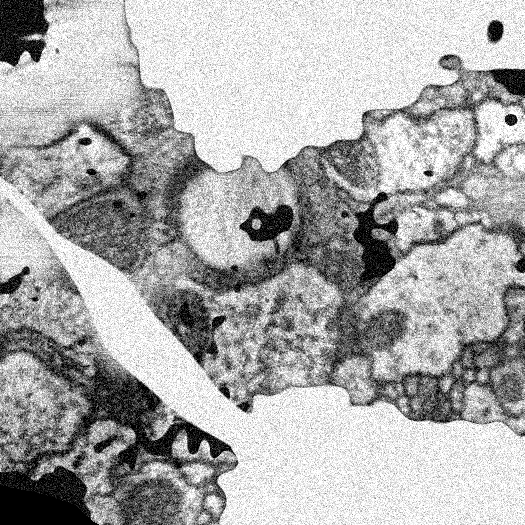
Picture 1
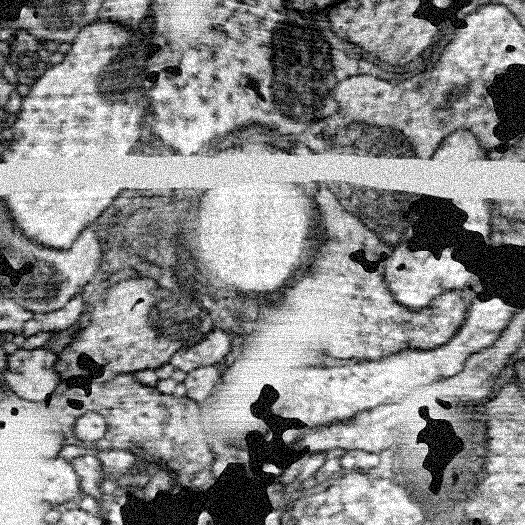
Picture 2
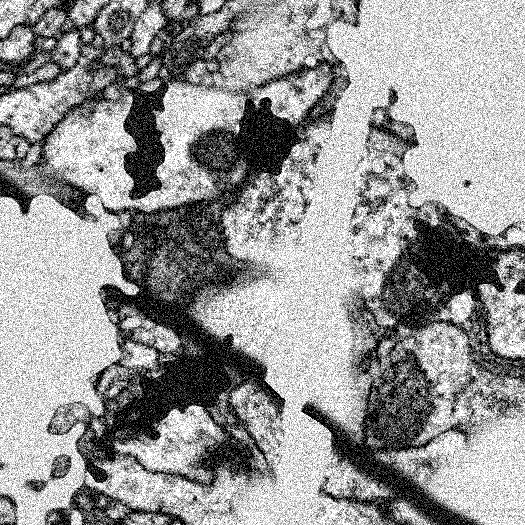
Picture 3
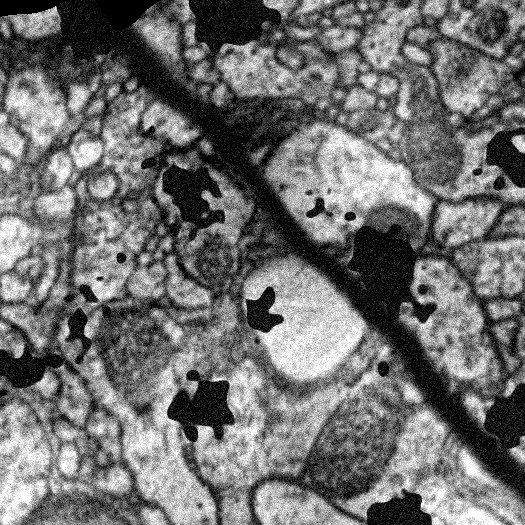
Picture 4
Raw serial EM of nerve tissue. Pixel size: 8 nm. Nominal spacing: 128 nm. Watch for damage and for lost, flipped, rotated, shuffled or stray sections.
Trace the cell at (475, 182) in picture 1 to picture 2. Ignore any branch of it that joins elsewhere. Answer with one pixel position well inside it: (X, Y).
(37, 341)

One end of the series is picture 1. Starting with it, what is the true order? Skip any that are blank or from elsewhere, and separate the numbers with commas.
1, 3, 2, 4

